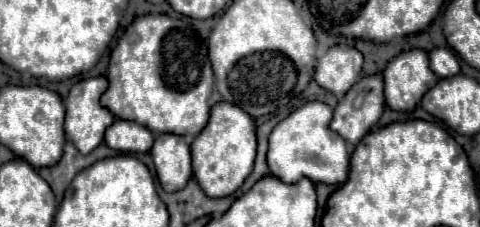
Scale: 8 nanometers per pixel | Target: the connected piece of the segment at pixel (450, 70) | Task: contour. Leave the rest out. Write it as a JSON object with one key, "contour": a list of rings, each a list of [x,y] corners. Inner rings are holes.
{"contour":[[[434,48],[430,52],[430,66],[432,66],[432,70],[436,70],[436,74],[440,78],[460,74],[460,64],[458,64],[456,56],[452,54],[452,50],[448,50],[448,48]]]}

